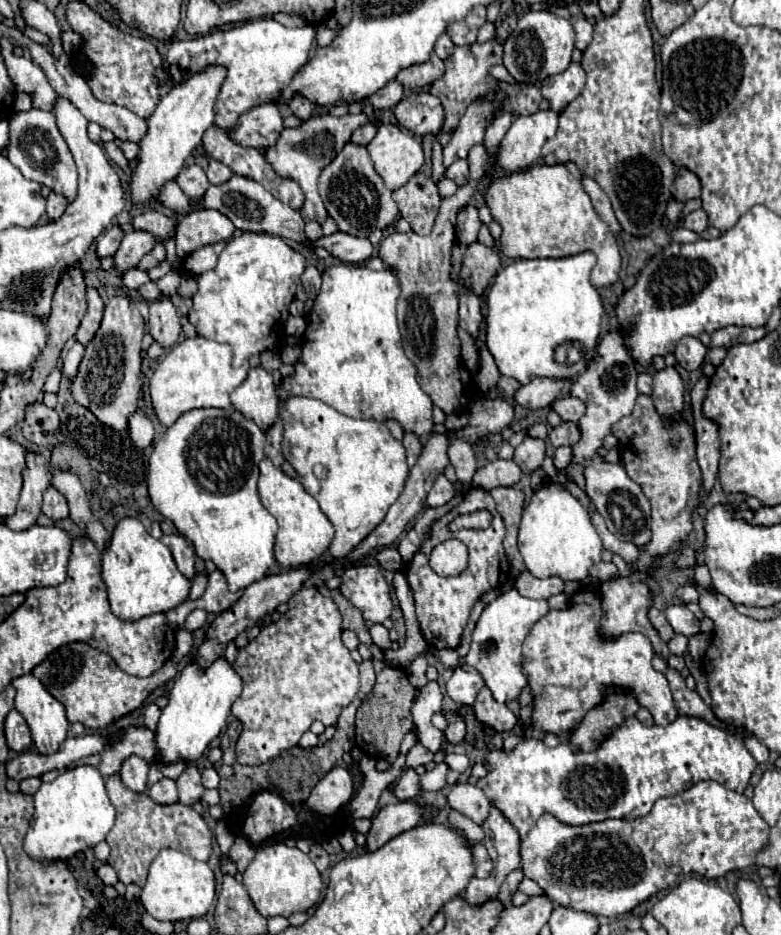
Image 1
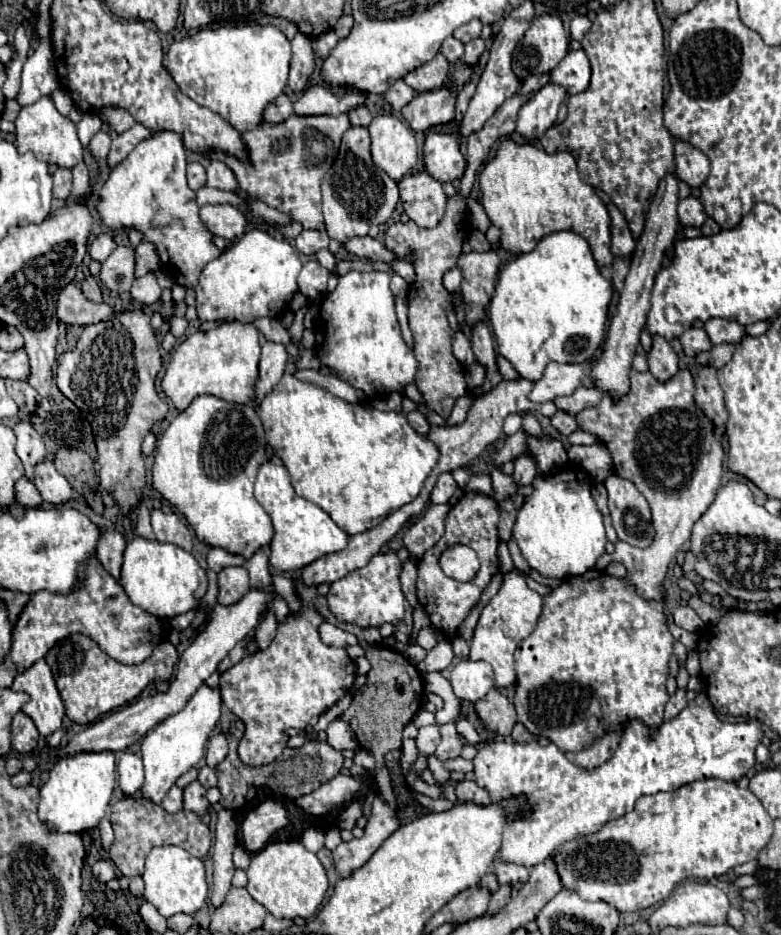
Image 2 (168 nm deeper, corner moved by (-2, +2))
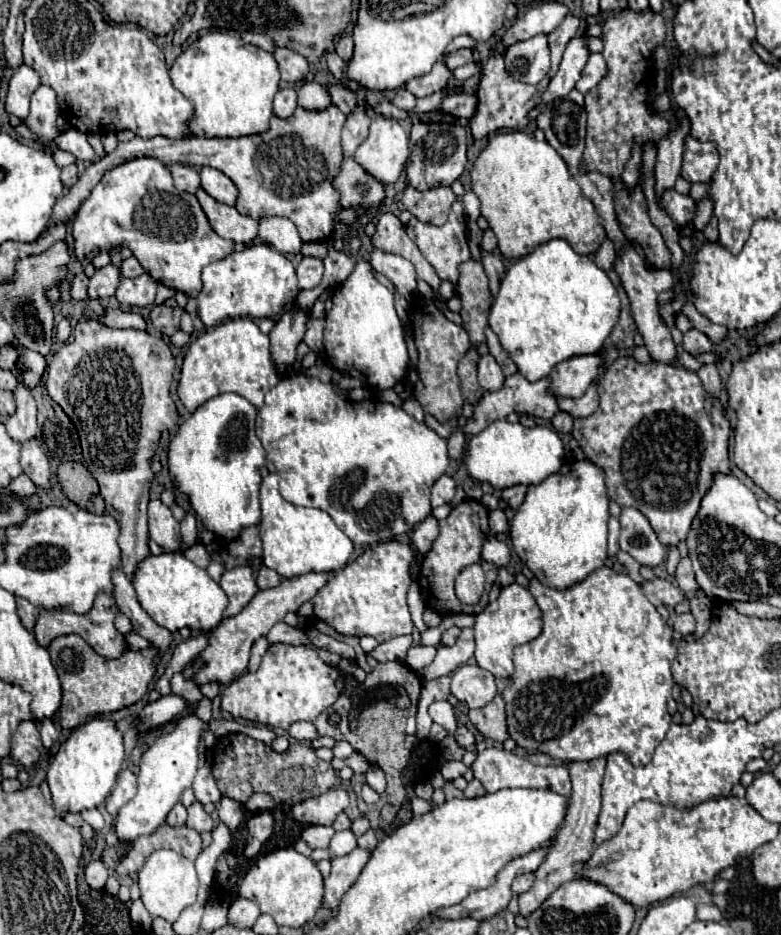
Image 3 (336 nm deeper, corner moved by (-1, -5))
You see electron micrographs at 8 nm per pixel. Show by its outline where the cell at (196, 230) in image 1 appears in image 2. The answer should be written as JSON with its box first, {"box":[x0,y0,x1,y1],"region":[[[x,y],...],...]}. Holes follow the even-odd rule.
{"box":[200,205,248,241],"region":[[[202,205],[200,217],[214,235],[230,241],[240,239],[248,225],[246,217],[232,205]]]}

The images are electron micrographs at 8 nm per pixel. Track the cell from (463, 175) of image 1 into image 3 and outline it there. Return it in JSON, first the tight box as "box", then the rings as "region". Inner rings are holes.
{"box":[405,122,467,190],"region":[[[415,122],[411,128],[411,156],[407,160],[405,172],[407,182],[413,188],[431,190],[439,186],[451,186],[465,170],[467,164],[467,132],[453,124],[423,124]]]}

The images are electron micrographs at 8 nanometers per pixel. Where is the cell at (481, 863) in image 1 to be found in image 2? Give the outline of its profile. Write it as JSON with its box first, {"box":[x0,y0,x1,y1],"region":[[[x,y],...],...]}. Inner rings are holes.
{"box":[494,859,530,885],"region":[[[500,859],[494,861],[494,873],[498,877],[498,881],[504,885],[514,885],[514,883],[526,883],[530,871],[522,865],[514,865],[514,863],[504,863]]]}

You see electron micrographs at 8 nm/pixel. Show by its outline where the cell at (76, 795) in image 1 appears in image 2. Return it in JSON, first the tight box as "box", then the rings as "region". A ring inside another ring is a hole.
{"box":[38,751,116,831],"region":[[[100,751],[100,753],[74,753],[64,755],[56,759],[56,763],[50,769],[50,779],[40,787],[40,805],[38,805],[38,817],[48,825],[48,829],[54,831],[88,831],[98,827],[100,819],[108,813],[112,789],[116,783],[116,755],[112,751]]]}

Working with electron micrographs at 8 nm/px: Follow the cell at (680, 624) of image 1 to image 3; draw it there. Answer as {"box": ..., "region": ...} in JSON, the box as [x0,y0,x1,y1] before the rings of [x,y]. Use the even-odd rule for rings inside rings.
{"box":[673,614,695,634],"region":[[[679,614],[679,616],[675,618],[673,628],[675,628],[677,632],[681,632],[681,634],[691,634],[691,632],[695,630],[695,618],[693,618],[693,614]]]}

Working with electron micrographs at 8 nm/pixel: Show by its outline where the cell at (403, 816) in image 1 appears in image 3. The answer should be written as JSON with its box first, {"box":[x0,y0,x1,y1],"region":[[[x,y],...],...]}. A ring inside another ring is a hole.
{"box":[323,846,371,908],"region":[[[359,846],[345,856],[331,858],[331,874],[325,880],[323,906],[327,906],[327,908],[337,908],[339,906],[341,896],[359,878],[361,870],[365,868],[369,858],[371,858],[371,850],[359,848]]]}

